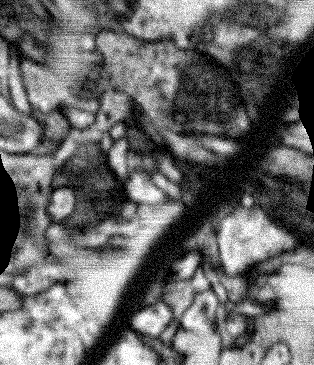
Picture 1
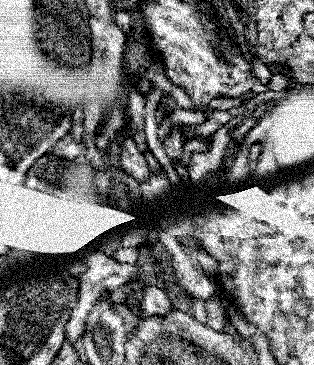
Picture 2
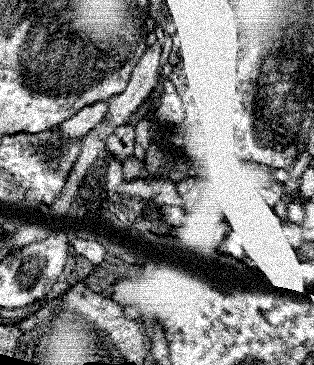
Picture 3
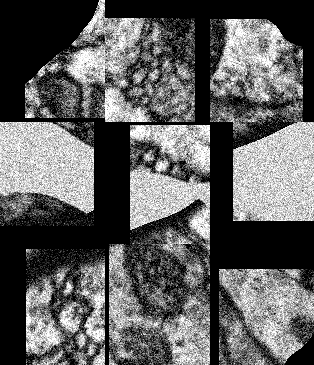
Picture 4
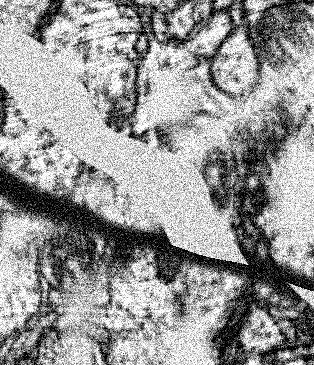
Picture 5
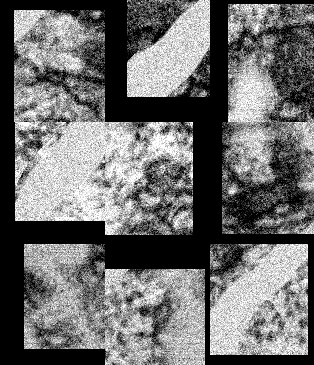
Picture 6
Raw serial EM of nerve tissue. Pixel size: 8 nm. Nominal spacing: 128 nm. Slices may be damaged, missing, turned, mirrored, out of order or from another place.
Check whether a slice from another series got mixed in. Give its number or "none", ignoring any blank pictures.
5

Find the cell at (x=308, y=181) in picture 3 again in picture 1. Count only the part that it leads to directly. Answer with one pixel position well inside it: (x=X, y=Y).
(x=236, y=327)

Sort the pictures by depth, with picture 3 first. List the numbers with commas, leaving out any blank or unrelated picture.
3, 2, 1, 6, 4

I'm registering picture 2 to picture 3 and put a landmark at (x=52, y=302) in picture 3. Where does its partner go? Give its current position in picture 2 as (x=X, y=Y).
(x=133, y=333)

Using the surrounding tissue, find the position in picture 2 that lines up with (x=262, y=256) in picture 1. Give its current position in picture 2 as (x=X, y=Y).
(x=222, y=45)

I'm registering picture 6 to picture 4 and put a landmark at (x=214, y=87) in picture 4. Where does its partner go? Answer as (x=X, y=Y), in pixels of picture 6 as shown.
(x=234, y=53)

